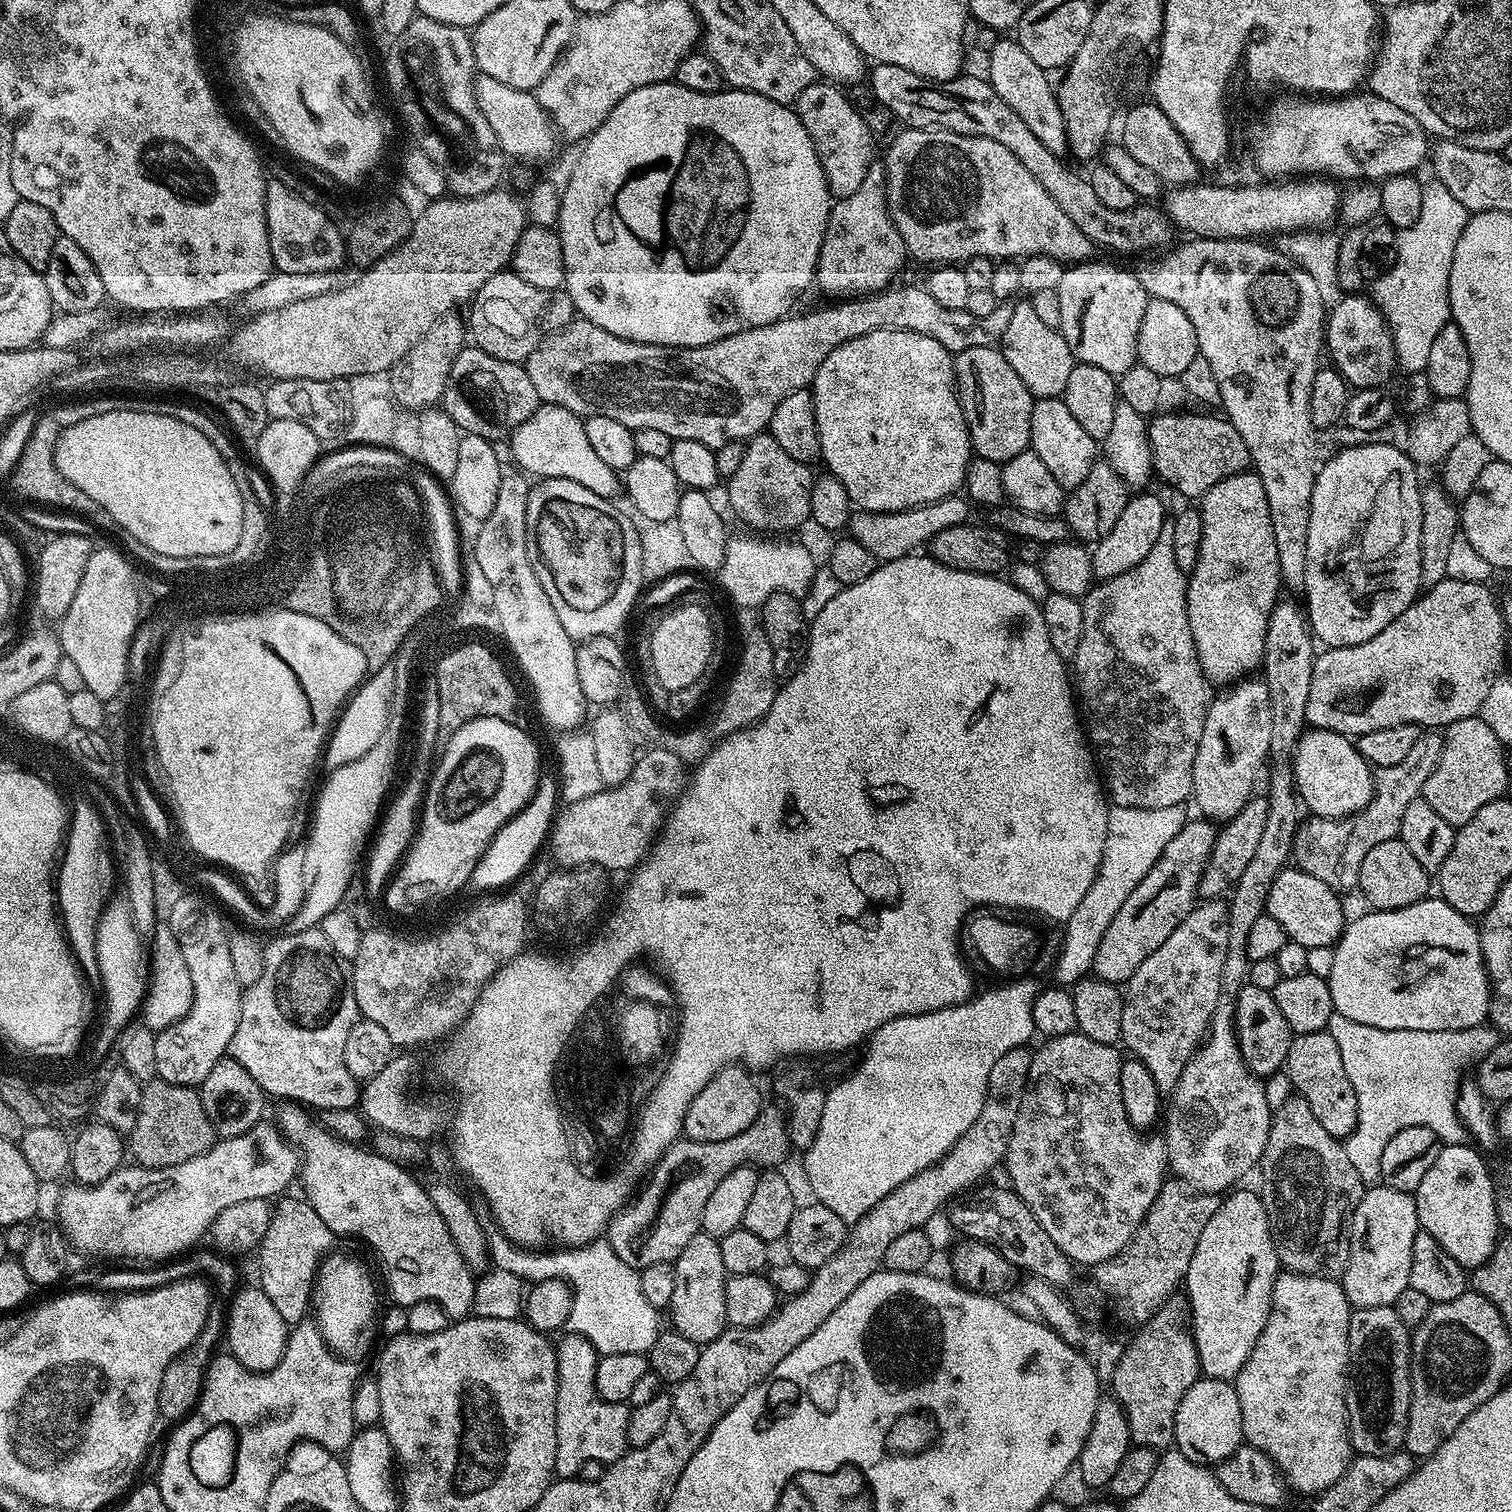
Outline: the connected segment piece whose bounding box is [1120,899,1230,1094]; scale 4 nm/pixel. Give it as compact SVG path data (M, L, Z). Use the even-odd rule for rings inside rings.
M1219 899L1197 903L1178 930L1134 970L1123 993L1120 1035L1123 1047L1128 1047L1132 1051L1129 1053L1154 1074L1154 1082L1158 1082L1164 1094L1171 1094L1184 1077L1188 1063L1218 1011L1220 986L1225 983L1223 962L1228 948L1230 917L1229 909L1220 903Z

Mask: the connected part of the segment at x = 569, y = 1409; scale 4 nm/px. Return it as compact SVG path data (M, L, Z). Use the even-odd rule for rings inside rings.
M568 1332L556 1344L558 1358L558 1398L556 1399L556 1457L555 1475L572 1478L577 1475L582 1462L597 1460L609 1465L628 1451L627 1403L611 1404L596 1393L596 1361L598 1353L585 1336Z

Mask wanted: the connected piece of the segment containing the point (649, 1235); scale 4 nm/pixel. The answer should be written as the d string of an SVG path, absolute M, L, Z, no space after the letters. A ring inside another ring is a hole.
M768 1107L760 1111L749 1128L734 1138L726 1138L722 1142L675 1140L651 1169L640 1196L615 1217L616 1240L611 1241L612 1249L618 1258L626 1262L626 1266L637 1270L655 1264L672 1264L682 1250L686 1250L686 1242L701 1231L704 1200L714 1194L714 1186L718 1186L730 1170L747 1164L768 1170L780 1166L788 1152L790 1141L785 1113Z

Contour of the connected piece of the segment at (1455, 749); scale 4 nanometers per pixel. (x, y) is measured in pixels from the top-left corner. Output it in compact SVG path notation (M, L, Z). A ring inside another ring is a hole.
M1479 715L1462 718L1446 728L1443 733L1444 749L1438 762L1424 783L1422 799L1434 806L1441 818L1446 818L1459 830L1482 806L1501 799L1508 788L1508 768L1504 765L1505 745Z

